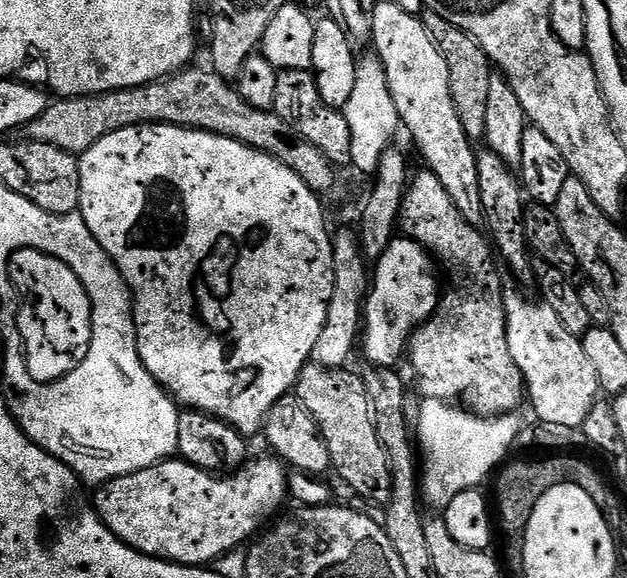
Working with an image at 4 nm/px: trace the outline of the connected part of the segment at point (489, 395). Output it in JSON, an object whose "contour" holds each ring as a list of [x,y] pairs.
{"contour":[[[424,168],[421,171],[417,178],[415,175],[409,181],[404,191],[398,226],[403,237],[419,242],[439,263],[443,273],[444,270],[448,273],[446,289],[436,307],[436,313],[410,339],[410,358],[412,354],[412,366],[420,381],[421,395],[424,398],[445,400],[464,398],[463,405],[481,416],[499,416],[519,411],[520,401],[523,403],[526,398],[526,387],[518,364],[512,362],[506,340],[502,285],[500,286],[500,278],[496,275],[496,266],[492,263],[493,247],[489,239],[477,227],[471,226],[462,212],[458,212],[458,208],[454,208],[454,200],[450,200],[446,188],[442,188],[442,180],[438,180],[432,170]]]}

